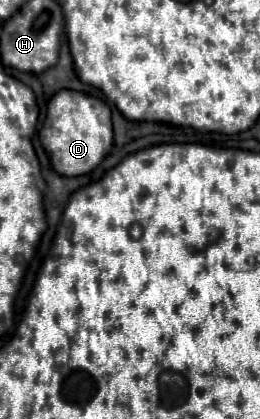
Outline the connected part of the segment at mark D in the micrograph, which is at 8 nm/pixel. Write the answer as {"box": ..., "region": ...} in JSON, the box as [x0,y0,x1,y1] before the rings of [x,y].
{"box":[39,90,113,176],"region":[[[61,90],[47,106],[47,122],[39,132],[41,144],[47,150],[51,164],[61,176],[83,176],[95,170],[113,144],[113,126],[109,106],[93,96]]]}

